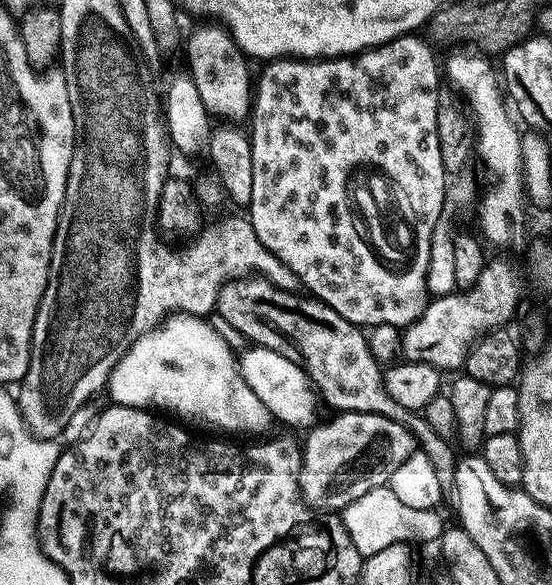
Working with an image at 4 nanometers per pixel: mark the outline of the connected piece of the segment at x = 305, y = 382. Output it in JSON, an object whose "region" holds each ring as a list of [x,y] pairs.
{"region":[[[251,346],[248,349],[248,352],[239,360],[239,370],[245,382],[249,382],[249,386],[257,394],[257,398],[265,402],[272,417],[278,423],[280,420],[281,423],[288,424],[291,428],[303,428],[302,430],[314,428],[320,419],[321,396],[303,368],[268,348]]]}

